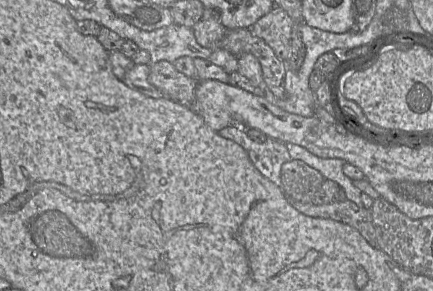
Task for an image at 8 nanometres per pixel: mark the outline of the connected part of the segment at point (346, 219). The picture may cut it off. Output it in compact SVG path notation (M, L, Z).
M287 197L287 200L307 216L333 219L354 227L372 247L379 248L370 209L359 207L348 199L322 205L304 203L292 197Z

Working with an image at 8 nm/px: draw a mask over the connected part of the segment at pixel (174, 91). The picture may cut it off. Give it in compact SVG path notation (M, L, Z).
M171 62L150 64L148 81L171 100L184 105L193 105L195 102L198 79L179 72Z

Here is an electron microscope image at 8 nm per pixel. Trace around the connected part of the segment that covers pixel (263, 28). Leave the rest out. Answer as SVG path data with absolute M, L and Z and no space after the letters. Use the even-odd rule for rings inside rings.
M274 6L269 13L258 19L250 30L263 39L280 60L286 61L290 55L290 38L294 23L285 10Z

